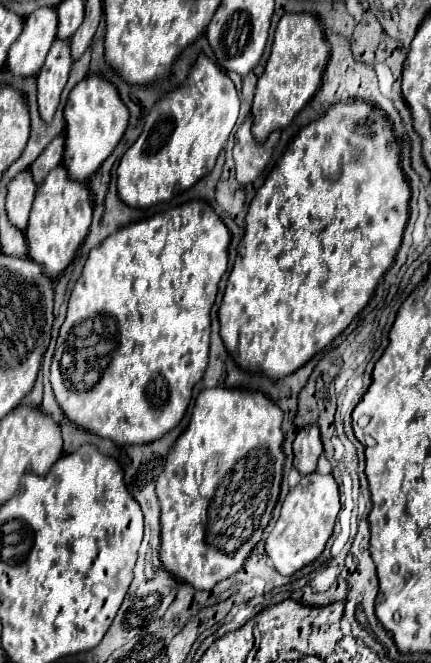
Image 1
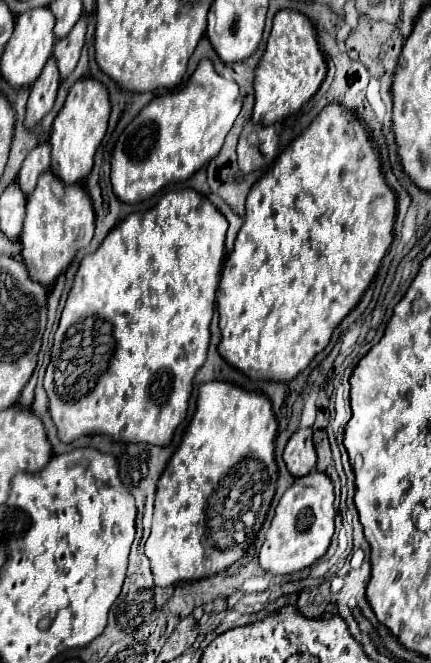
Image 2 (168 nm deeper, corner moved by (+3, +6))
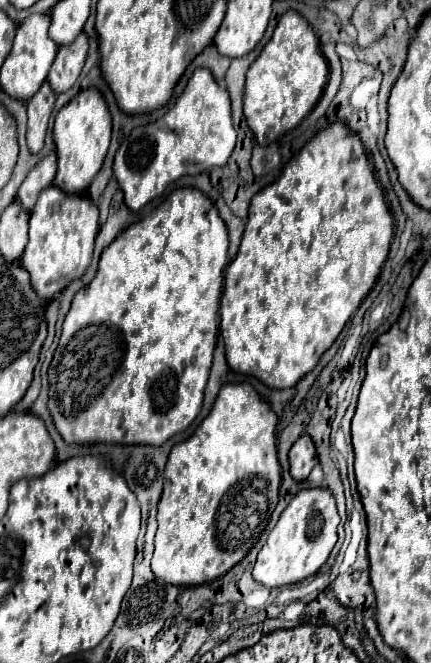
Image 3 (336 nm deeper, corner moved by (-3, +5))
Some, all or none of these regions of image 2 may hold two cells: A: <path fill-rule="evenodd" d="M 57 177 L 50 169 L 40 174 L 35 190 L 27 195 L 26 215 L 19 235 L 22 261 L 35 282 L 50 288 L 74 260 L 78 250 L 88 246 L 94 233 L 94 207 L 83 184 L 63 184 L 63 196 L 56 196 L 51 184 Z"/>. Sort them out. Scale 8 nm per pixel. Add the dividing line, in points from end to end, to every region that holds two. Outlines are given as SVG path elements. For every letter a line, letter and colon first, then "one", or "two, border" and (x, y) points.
A: one

